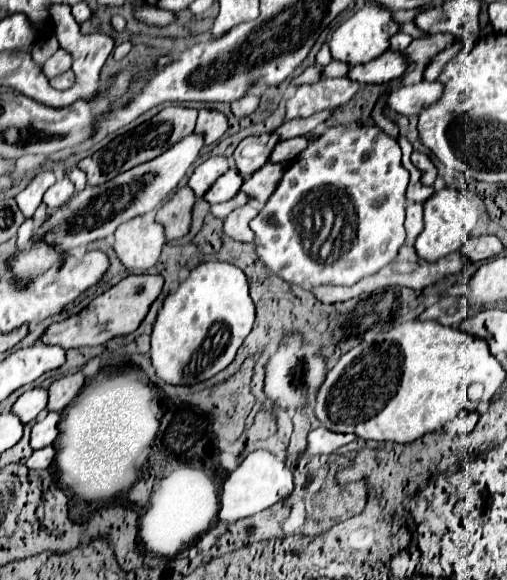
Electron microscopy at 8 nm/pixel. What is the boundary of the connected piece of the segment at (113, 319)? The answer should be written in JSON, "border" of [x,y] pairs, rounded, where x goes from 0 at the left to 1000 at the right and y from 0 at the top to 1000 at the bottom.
{"border":[[[252,474],[233,491],[213,498],[205,509],[189,512],[154,543],[103,557],[83,581],[83,591],[118,595],[122,602],[142,602],[142,598],[170,598],[170,595],[201,595],[221,581],[264,574],[272,560],[284,553],[296,526],[316,509],[320,491],[323,491],[320,474]]]}

